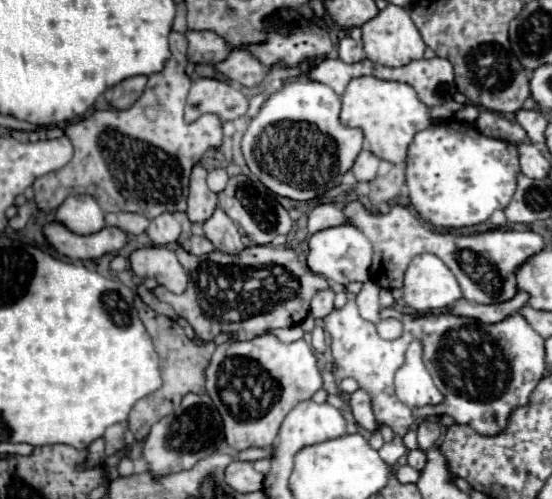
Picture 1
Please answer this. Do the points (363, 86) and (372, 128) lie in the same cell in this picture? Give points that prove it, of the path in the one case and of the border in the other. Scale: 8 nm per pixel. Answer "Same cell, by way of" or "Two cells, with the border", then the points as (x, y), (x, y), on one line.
Same cell, by way of (381, 127)

